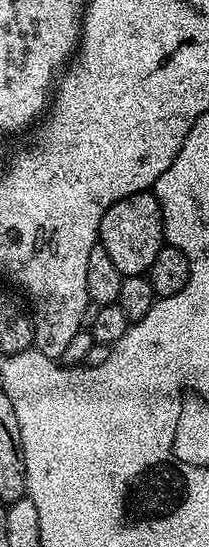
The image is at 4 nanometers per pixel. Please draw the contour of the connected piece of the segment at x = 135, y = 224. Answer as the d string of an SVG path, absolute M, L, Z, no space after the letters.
M152 190L140 191L131 197L123 197L103 213L99 245L107 249L107 257L111 257L115 269L119 269L122 277L127 275L145 275L151 261L163 245L161 230L161 210L159 201Z

